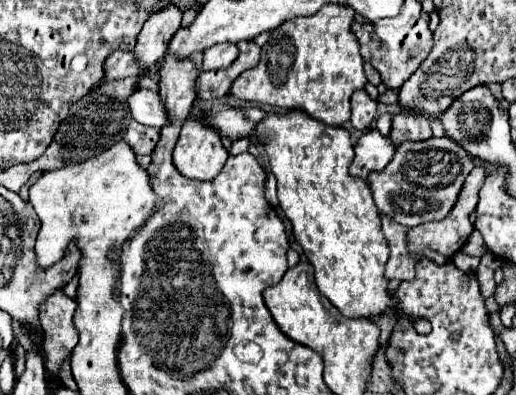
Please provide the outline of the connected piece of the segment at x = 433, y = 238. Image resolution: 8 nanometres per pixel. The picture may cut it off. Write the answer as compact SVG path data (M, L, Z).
M482 165L474 167L472 173L470 173L468 179L466 179L462 191L460 191L458 203L456 203L454 209L450 211L450 217L446 217L446 219L442 219L442 221L434 221L434 223L424 223L424 225L418 225L418 227L410 229L410 231L408 231L408 233L410 233L410 235L408 235L408 237L410 237L410 239L408 239L410 251L412 251L412 253L422 253L424 249L430 247L430 249L434 249L434 251L438 251L438 253L442 253L442 255L446 255L446 257L452 257L456 251L460 251L462 245L466 243L466 239L470 237L470 233L474 231L474 227L472 227L472 223L470 223L470 215L472 215L472 211L476 209L478 191L480 191L484 179L486 179L486 169L484 169Z

